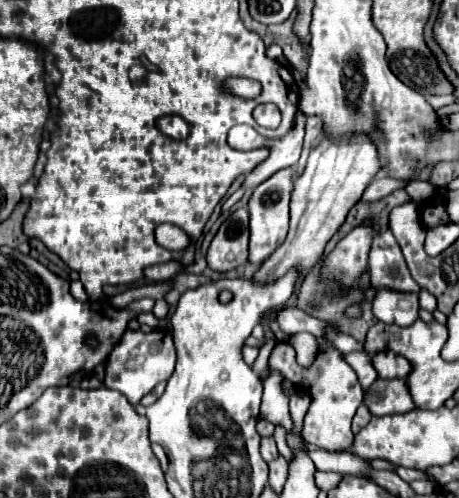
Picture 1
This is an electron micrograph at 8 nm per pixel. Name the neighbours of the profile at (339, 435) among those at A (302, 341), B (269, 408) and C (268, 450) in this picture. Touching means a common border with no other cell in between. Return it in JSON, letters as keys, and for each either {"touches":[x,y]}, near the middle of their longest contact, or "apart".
{"A":{"touches":[296,357]},"B":{"touches":[278,371]},"C":"apart"}

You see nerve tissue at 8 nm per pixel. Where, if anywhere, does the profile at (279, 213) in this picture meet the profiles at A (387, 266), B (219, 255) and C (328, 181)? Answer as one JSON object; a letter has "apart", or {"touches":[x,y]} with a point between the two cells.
{"A":"apart","B":{"touches":[249,233]},"C":{"touches":[288,224]}}

